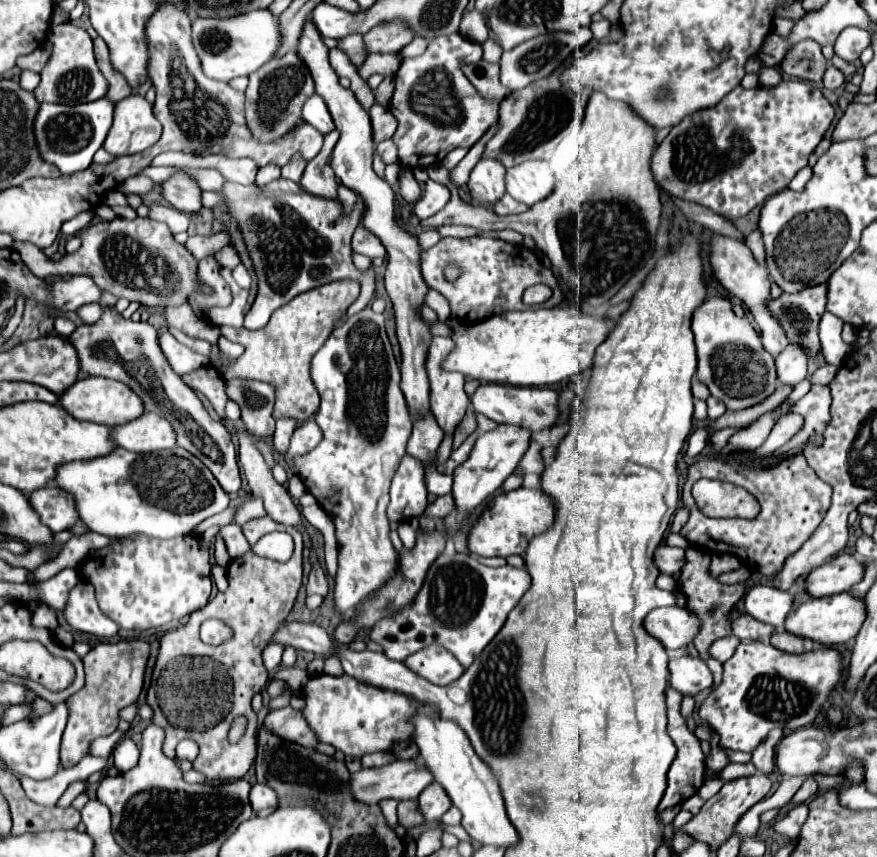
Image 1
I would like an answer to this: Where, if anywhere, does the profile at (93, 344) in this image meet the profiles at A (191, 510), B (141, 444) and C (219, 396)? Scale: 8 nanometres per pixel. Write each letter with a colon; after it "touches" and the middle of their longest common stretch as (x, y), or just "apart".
A: touches (207, 468)
B: touches (167, 420)
C: touches (192, 388)

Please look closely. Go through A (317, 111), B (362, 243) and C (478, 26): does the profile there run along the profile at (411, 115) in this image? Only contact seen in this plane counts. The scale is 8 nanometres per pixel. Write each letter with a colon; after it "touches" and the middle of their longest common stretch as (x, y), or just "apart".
A: apart
B: apart
C: touches (469, 37)

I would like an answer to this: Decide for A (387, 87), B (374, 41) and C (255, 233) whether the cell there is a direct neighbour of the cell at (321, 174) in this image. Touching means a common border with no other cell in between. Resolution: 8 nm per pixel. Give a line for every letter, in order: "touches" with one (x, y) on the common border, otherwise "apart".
A: apart
B: apart
C: touches (314, 194)

